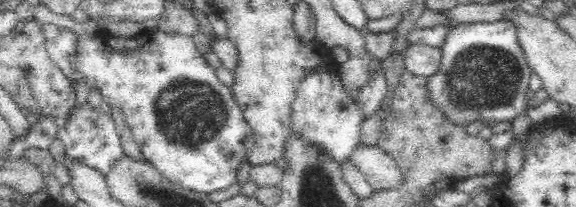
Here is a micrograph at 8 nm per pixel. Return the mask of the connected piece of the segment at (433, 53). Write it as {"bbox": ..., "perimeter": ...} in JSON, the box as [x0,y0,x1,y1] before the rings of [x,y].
{"bbox":[404,44,443,77],"perimeter":[[[411,44],[404,53],[405,69],[418,76],[431,77],[441,69],[443,50],[425,44]]]}

